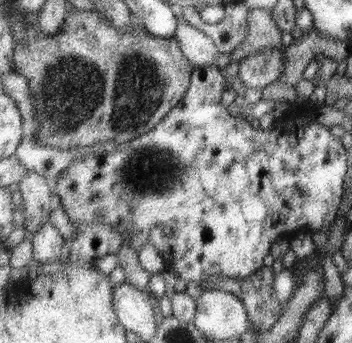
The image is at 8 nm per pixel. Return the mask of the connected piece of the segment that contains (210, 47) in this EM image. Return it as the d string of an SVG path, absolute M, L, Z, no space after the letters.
M181 19L176 31L176 38L187 59L195 66L215 65L219 57L219 48L205 31L195 28L191 22Z

